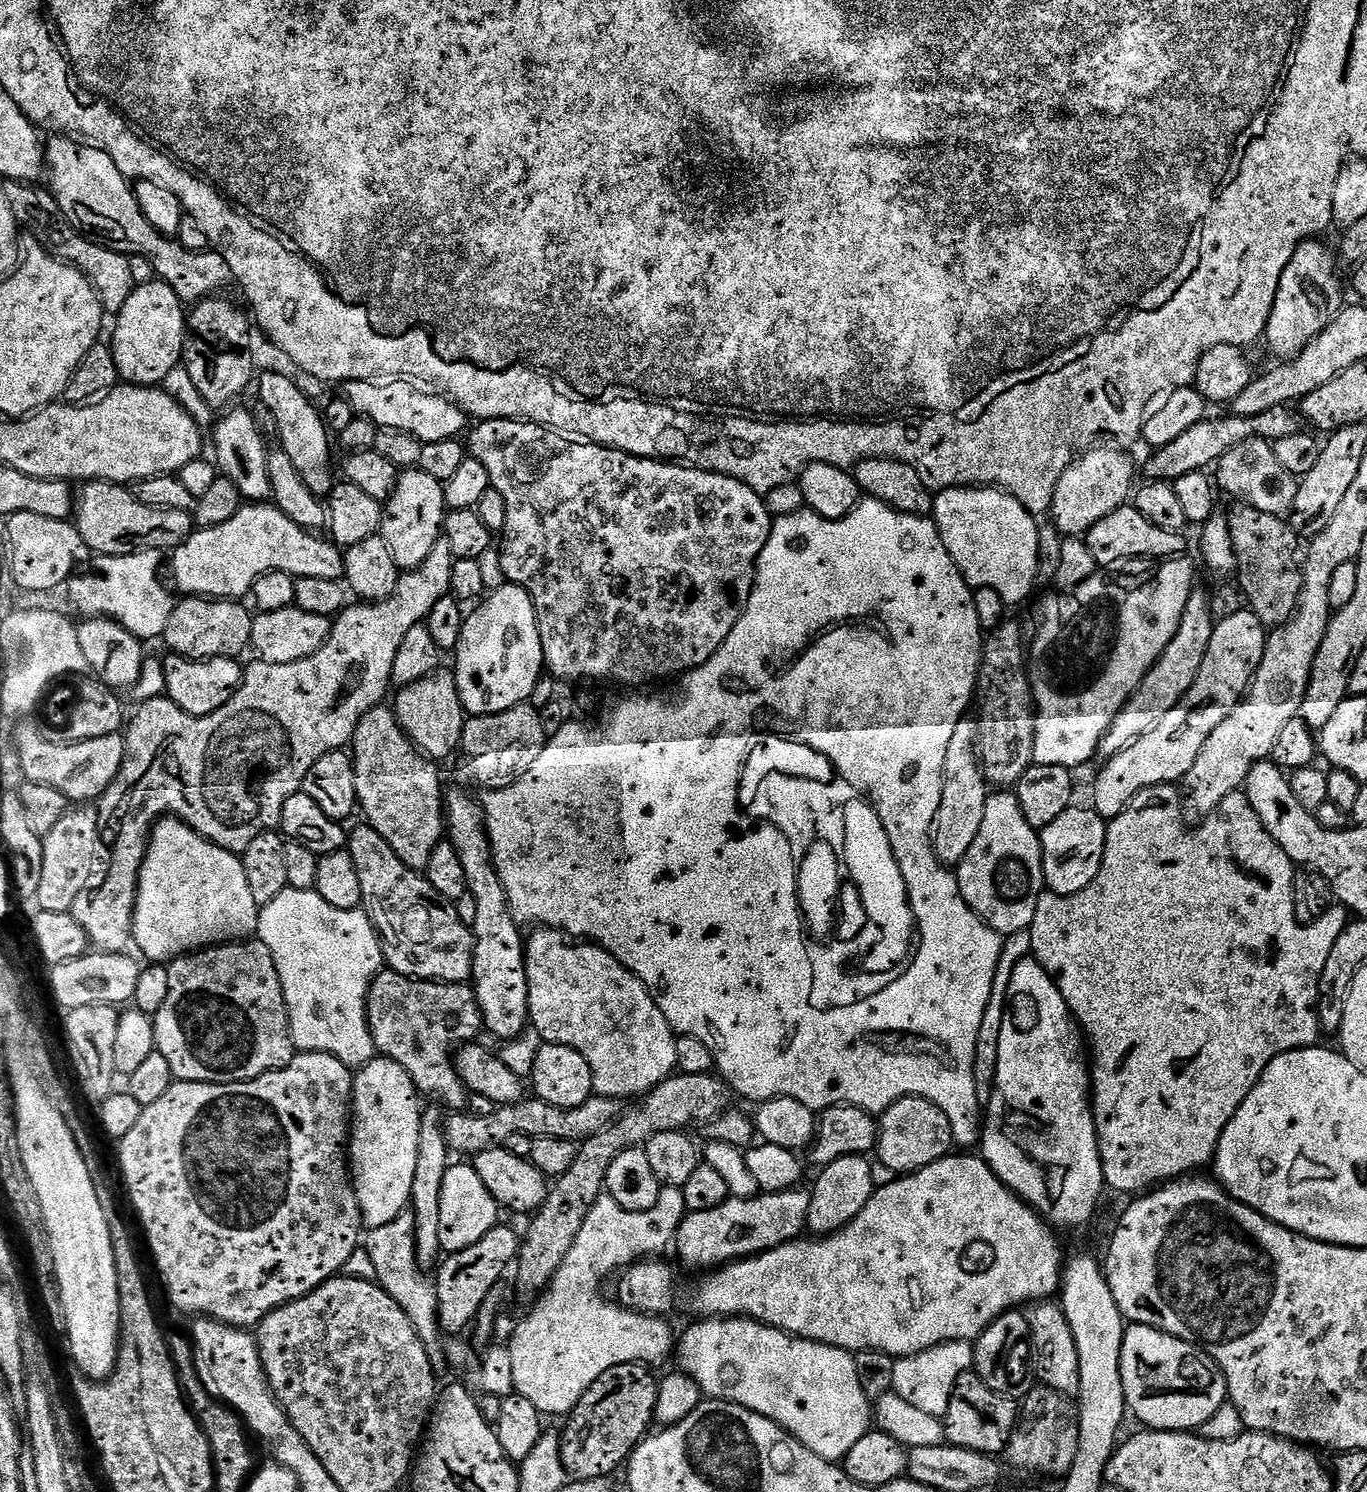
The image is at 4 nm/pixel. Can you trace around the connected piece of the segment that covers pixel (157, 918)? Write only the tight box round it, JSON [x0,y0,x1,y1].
[132,818,261,962]

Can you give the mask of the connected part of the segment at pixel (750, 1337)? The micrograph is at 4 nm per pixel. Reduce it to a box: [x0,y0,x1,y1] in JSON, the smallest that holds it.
[674,1316,874,1462]

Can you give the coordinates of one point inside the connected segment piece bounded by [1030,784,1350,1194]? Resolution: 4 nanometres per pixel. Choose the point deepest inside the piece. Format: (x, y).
(1183, 963)

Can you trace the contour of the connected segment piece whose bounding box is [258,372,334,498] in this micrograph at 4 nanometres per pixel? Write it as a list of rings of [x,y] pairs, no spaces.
[[[268,372],[259,377],[260,400],[264,408],[272,412],[272,420],[276,423],[276,432],[280,435],[278,446],[291,459],[293,466],[302,474],[302,482],[306,484],[316,497],[327,498],[334,487],[332,480],[332,444],[330,431],[325,424],[321,409],[312,405],[312,400],[284,372]]]

